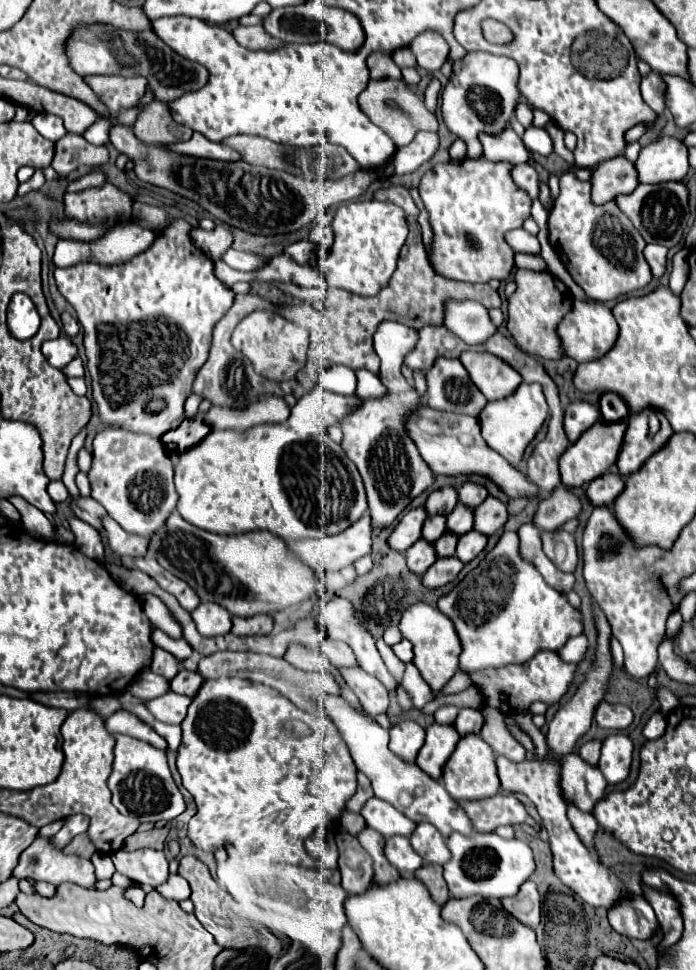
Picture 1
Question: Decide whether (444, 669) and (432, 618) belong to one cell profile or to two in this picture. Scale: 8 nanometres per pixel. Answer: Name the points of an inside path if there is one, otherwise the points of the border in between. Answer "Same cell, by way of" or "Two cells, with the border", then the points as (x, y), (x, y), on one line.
Same cell, by way of (442, 658), (446, 631)

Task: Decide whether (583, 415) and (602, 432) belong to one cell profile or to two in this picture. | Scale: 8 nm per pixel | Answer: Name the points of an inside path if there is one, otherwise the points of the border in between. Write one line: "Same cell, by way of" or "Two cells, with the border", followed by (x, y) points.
Two cells, with the border (570, 444), (576, 443), (577, 439), (580, 439), (581, 435), (589, 427), (593, 427), (601, 419)

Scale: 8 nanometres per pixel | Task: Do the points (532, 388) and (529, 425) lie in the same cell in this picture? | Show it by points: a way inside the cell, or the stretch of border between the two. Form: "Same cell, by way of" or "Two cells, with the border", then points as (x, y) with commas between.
Same cell, by way of (543, 410)

